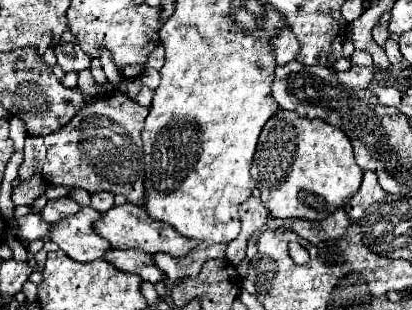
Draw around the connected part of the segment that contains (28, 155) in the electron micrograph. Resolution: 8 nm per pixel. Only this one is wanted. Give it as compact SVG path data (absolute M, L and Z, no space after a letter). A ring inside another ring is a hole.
M28 135L24 143L24 163L20 167L20 179L28 181L30 177L38 175L46 159L46 147L40 135Z

